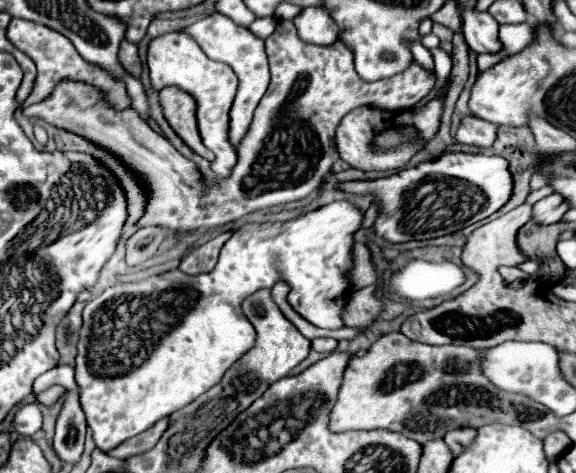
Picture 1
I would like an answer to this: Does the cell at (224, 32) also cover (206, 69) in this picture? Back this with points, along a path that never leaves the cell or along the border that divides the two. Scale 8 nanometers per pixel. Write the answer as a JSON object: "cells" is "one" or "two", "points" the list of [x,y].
{"cells":"two","points":[[181,31],[196,40],[200,48],[206,53],[206,56],[209,56],[216,62],[228,64],[232,68],[238,79],[235,97]]}

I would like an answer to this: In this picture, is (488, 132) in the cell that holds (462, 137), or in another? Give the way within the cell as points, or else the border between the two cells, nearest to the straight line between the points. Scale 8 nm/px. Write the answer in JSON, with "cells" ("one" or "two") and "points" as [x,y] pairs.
{"cells":"one","points":[[489,137]]}

